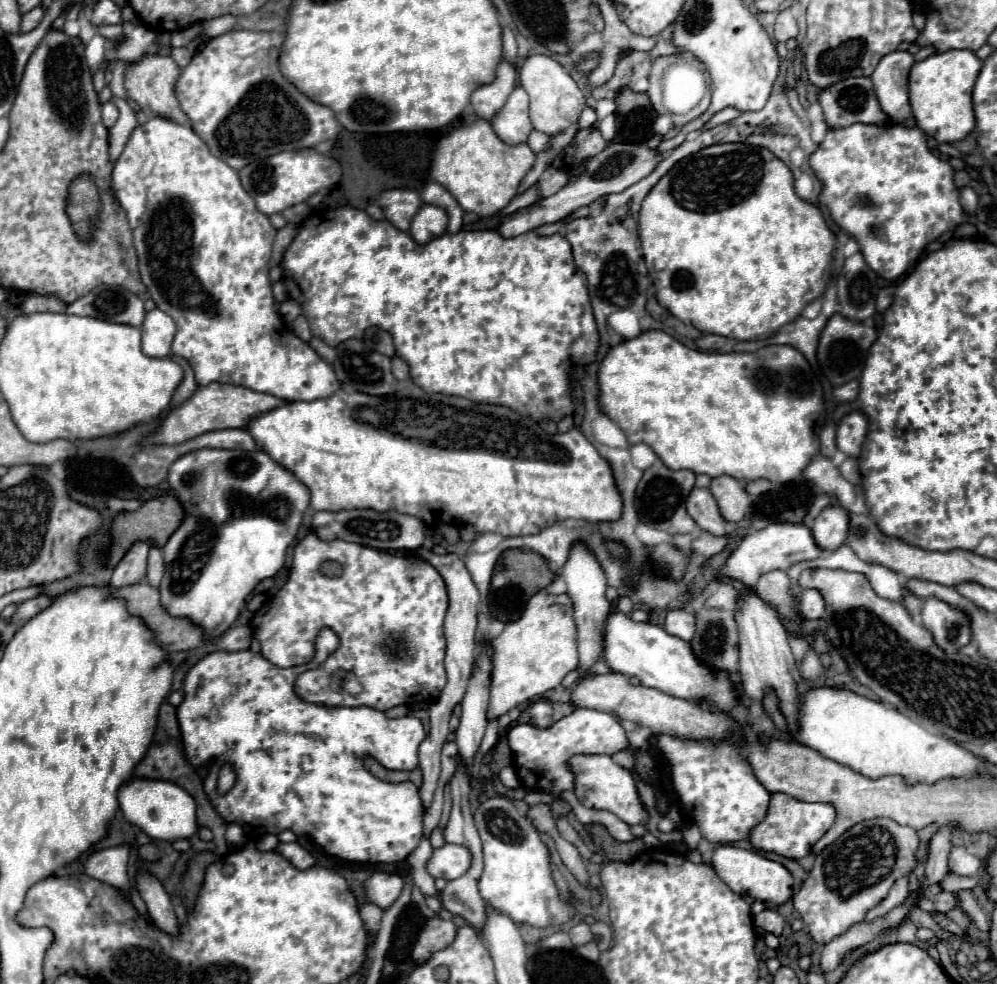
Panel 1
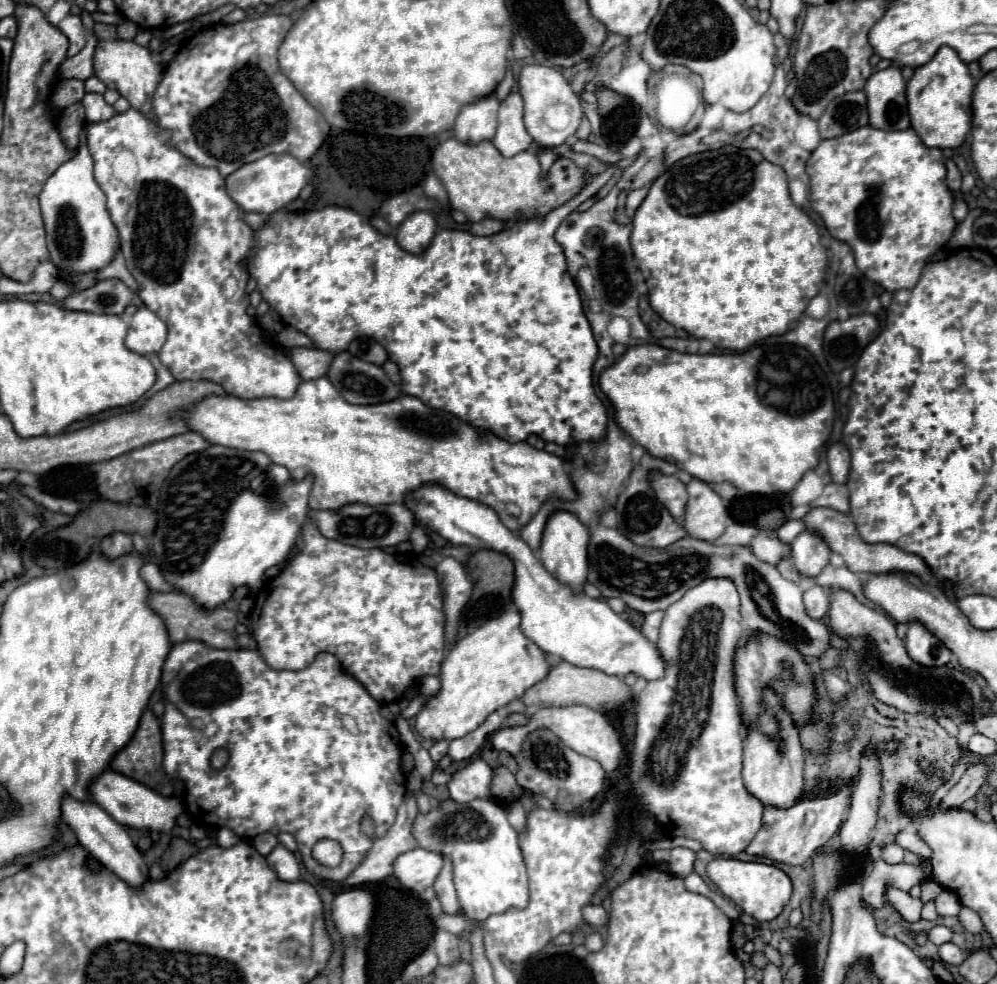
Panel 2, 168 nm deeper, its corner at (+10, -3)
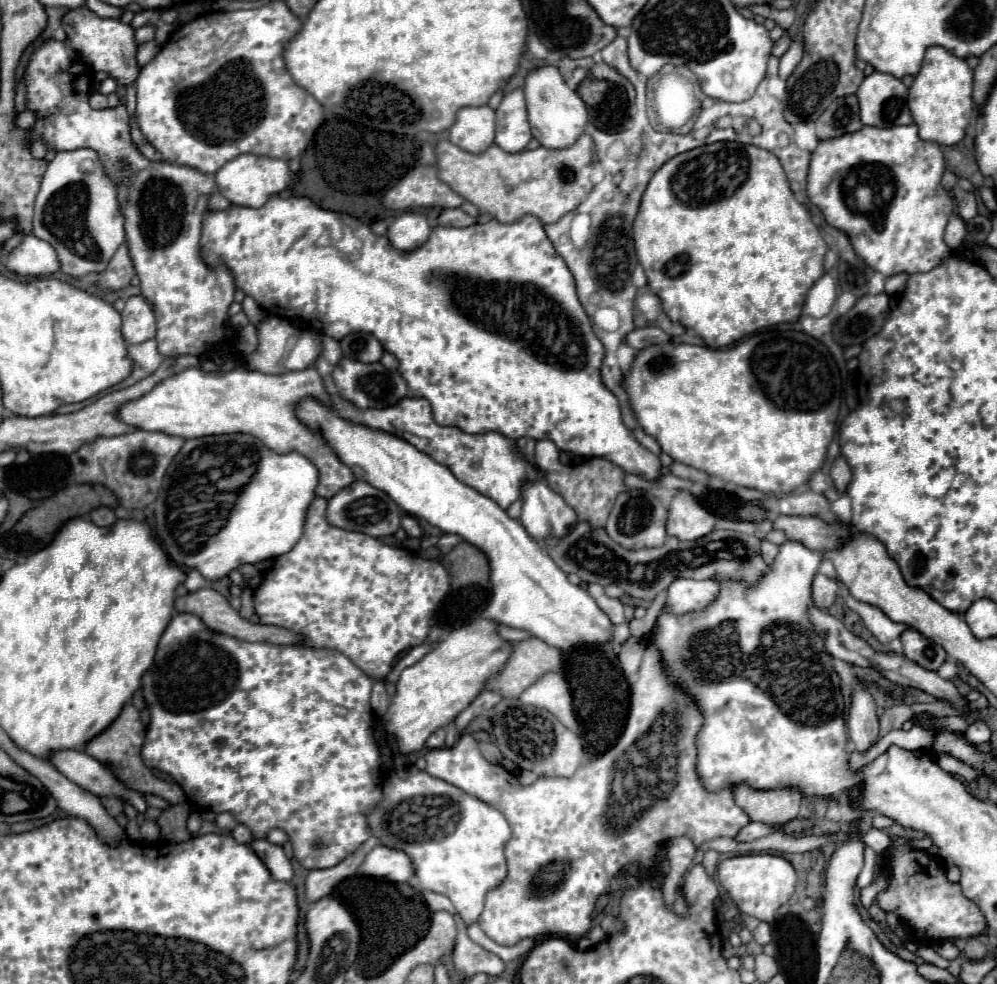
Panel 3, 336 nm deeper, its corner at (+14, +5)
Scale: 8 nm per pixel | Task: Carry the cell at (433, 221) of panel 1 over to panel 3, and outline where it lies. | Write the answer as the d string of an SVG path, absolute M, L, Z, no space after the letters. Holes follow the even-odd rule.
M403 212L395 218L395 222L389 226L389 242L397 250L413 250L425 244L425 240L431 234L431 226L423 214L417 212Z

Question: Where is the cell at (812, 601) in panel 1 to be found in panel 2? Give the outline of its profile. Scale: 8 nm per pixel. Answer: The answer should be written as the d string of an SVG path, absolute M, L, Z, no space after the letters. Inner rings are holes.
M811 586L809 590L805 590L803 594L805 600L805 608L809 612L809 616L813 618L823 618L829 612L829 602L831 602L831 594L827 588L823 586Z

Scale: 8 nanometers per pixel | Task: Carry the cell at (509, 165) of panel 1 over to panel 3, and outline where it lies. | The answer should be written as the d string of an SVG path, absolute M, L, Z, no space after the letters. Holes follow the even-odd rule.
M581 134L577 144L565 150L537 148L515 154L503 152L497 144L491 144L481 154L471 154L449 140L441 140L435 146L435 154L441 180L477 206L479 212L491 214L503 224L517 222L525 214L537 216L543 224L557 222L561 216L575 210L593 188L589 180L593 140L589 134Z

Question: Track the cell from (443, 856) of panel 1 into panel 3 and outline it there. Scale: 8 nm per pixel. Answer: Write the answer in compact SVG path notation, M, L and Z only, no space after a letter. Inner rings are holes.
M375 846L365 862L361 864L361 872L375 878L385 878L391 882L409 882L413 880L413 860L405 852L397 852L395 848Z

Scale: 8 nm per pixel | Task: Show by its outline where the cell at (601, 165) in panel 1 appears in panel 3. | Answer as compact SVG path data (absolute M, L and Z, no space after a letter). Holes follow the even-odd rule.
M451 208L451 210L443 210L443 214L439 216L439 224L443 224L443 226L467 228L467 226L477 224L477 218L465 214L461 208Z

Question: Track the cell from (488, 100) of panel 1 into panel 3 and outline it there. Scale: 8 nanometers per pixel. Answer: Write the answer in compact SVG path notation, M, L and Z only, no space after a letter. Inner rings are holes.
M487 104L465 106L449 130L449 140L467 152L483 152L495 138L495 110Z

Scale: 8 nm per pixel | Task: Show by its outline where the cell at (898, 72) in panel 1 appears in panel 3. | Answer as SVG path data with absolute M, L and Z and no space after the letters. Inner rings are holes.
M883 72L869 74L857 90L861 122L867 126L897 126L911 124L913 118L907 108L907 88L905 84Z

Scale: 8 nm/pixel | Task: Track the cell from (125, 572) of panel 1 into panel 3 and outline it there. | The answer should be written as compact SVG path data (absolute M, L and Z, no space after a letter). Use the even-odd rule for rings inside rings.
M97 508L97 510L93 510L91 514L91 520L93 520L93 524L97 524L97 526L113 526L115 522L117 522L117 516L115 516L115 512L111 510L111 508Z

